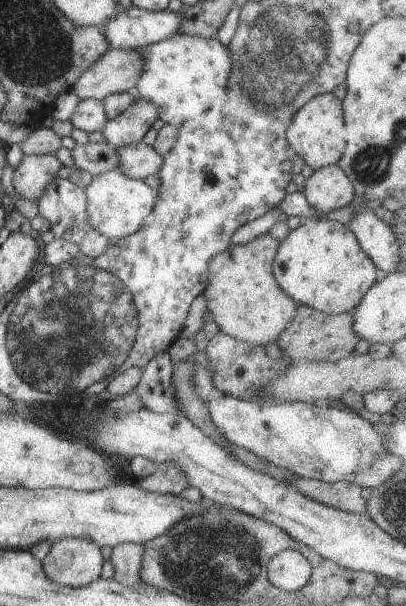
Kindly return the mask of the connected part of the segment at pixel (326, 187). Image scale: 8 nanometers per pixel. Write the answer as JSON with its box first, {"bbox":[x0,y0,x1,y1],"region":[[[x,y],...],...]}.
{"bbox":[303,164,356,214],"region":[[[337,164],[315,170],[303,186],[307,202],[321,214],[347,206],[356,196],[350,178]]]}

